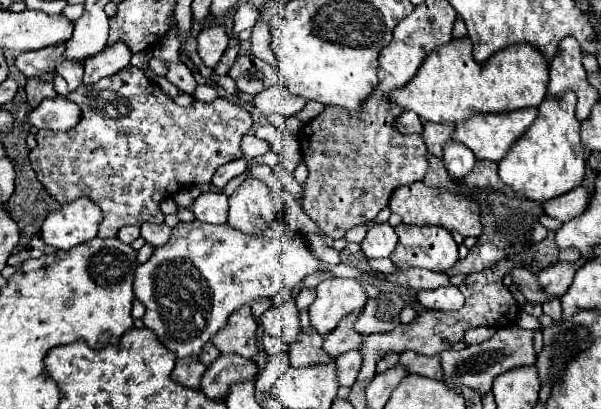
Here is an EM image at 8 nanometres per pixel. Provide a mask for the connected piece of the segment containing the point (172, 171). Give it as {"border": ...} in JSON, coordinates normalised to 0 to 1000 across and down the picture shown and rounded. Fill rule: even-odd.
{"border":[[[210,164],[156,208],[136,208],[113,227],[113,242],[133,257],[133,301],[106,325],[63,320],[63,355],[50,369],[50,399],[63,443],[97,496],[150,482],[170,511],[173,540],[166,545],[163,579],[173,584],[193,579],[196,560],[206,550],[233,550],[240,540],[270,545],[273,526],[266,516],[266,491],[280,487],[303,457],[349,447],[366,403],[403,384],[399,340],[419,311],[416,276],[373,237],[363,237],[356,252],[326,247],[319,262],[293,257],[260,203],[246,198],[230,164]]]}

